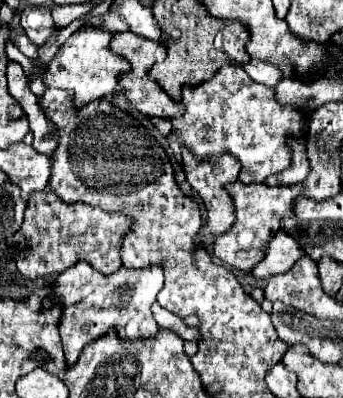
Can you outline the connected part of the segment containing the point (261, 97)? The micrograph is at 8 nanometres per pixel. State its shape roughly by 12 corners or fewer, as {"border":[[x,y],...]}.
{"border":[[238,65],[184,85],[176,157],[228,151],[242,183],[290,167],[308,109]]}

